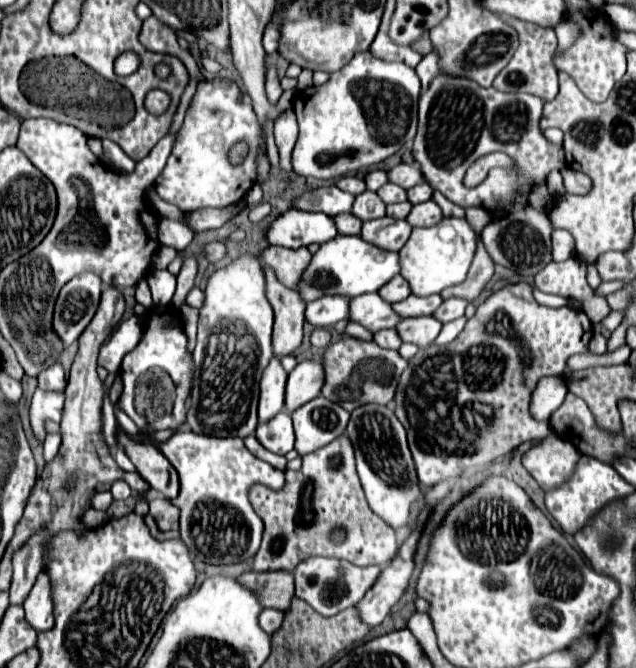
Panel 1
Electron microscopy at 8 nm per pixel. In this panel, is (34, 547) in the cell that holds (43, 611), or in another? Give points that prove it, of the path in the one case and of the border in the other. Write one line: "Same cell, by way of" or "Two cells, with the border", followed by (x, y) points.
Two cells, with the border (23, 605), (25, 604), (27, 597), (30, 595), (31, 589), (34, 587), (38, 574), (40, 574), (40, 572), (43, 572), (44, 570)

